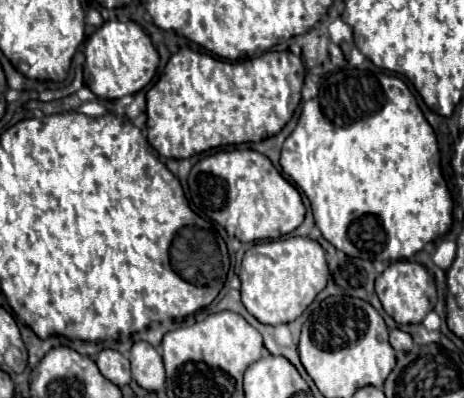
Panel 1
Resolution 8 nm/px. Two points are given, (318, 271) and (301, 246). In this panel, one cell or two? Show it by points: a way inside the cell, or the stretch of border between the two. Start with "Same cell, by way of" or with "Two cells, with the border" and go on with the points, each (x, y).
Same cell, by way of (312, 251)

